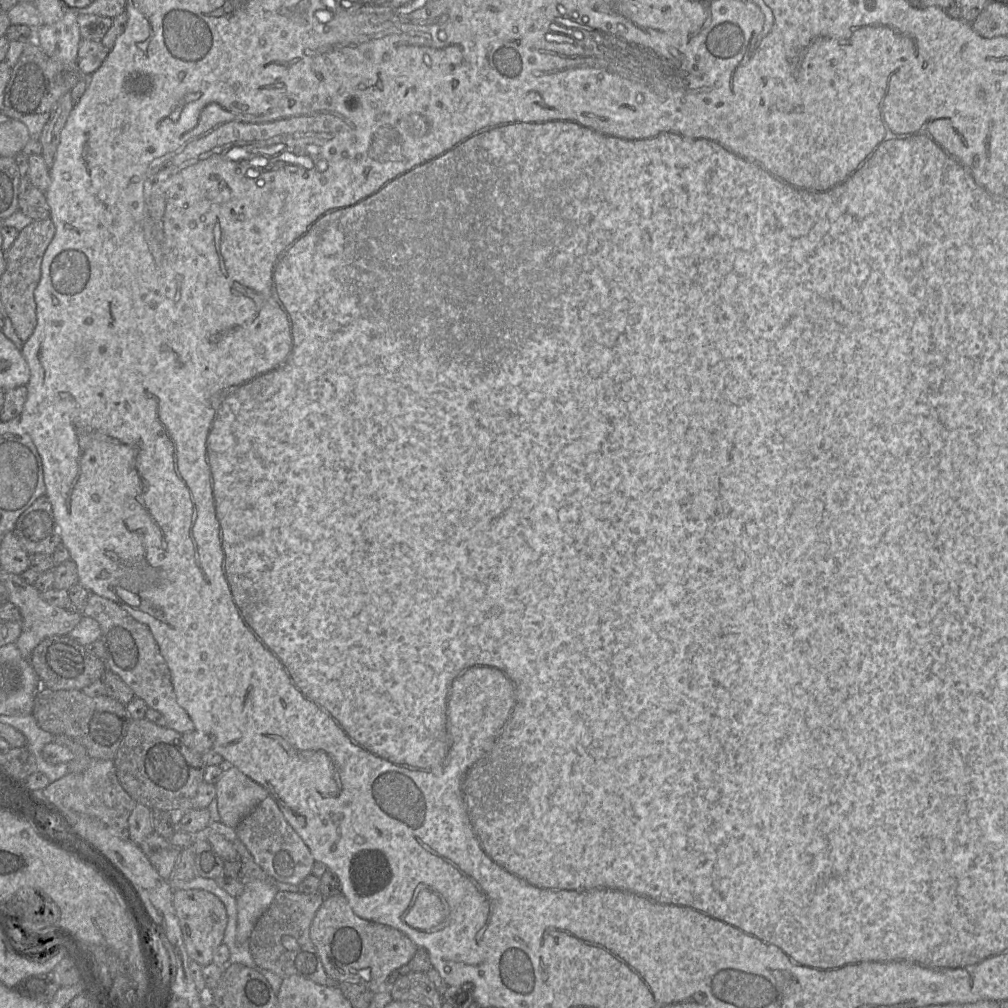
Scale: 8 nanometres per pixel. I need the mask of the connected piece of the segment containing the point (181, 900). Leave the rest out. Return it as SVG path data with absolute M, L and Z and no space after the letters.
M175 889L172 902L189 958L202 967L211 964L215 950L223 943L227 926L223 902L213 893L201 889Z

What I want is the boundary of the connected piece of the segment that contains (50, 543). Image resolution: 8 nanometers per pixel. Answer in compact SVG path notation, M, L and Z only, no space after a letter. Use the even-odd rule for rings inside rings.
M46 495L39 497L19 516L13 533L29 555L53 554L62 542Z

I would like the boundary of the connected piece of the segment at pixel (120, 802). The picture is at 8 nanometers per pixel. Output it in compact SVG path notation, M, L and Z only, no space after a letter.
M91 760L84 772L67 773L39 792L59 808L68 808L97 818L112 834L121 839L130 839L128 818L137 802L120 784L113 760Z

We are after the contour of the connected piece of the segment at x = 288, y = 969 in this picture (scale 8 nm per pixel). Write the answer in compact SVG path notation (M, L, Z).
M278 890L269 908L258 919L249 947L255 963L281 978L299 976L327 987L339 987L339 982L325 971L318 951L310 938L310 926L324 897L318 890L312 894Z

